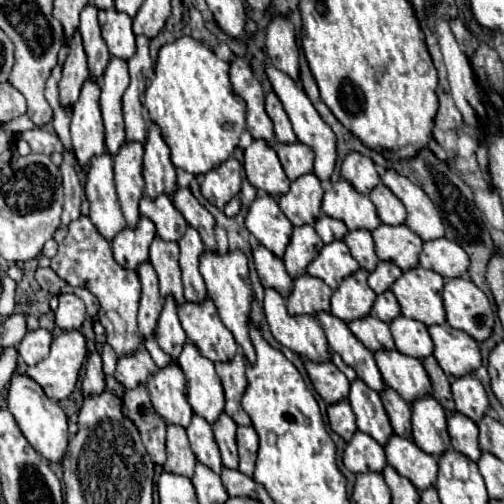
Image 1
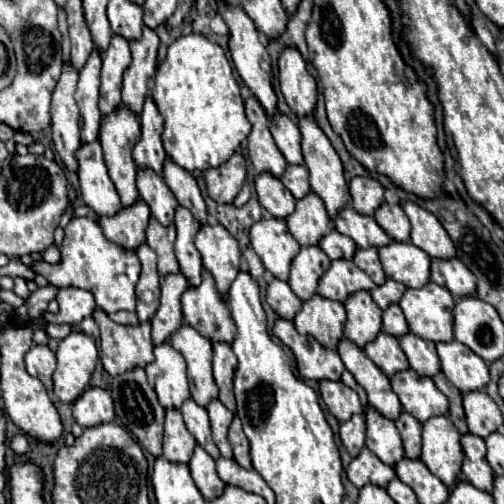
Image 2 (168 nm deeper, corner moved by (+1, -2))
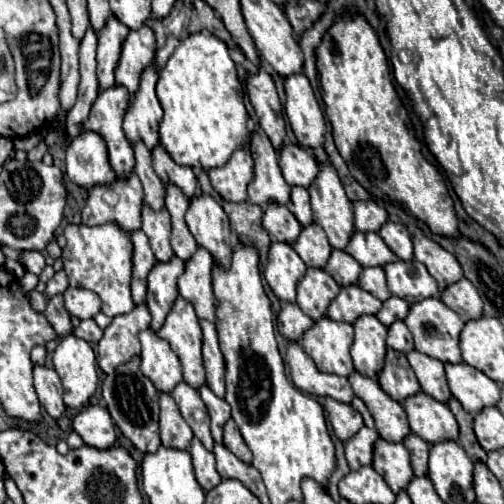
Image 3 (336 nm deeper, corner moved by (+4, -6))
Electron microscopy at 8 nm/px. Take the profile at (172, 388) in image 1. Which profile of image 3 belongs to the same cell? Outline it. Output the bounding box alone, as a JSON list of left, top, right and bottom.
[140,328,182,392]

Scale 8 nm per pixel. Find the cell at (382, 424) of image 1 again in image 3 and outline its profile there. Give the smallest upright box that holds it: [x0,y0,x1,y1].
[372,438,414,494]

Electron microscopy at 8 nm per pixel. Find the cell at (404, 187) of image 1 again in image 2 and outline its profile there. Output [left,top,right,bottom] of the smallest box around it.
[401,200,455,258]

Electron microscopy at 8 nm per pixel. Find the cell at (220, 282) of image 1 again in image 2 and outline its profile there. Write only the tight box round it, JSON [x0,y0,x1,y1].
[195,226,241,300]

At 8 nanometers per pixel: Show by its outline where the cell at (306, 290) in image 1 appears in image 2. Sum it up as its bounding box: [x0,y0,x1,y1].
[293,294,345,348]

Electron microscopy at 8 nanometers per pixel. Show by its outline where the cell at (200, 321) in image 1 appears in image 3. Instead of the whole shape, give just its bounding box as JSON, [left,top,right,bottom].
[178,246,216,322]

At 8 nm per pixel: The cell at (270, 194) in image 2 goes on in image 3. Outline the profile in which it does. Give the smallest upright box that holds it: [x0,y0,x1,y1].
[262,204,302,244]

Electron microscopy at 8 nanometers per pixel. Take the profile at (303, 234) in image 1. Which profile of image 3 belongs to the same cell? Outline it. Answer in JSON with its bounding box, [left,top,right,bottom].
[296,268,340,320]

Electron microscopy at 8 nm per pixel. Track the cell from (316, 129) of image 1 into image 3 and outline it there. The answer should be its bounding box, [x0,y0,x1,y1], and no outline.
[308,162,354,250]

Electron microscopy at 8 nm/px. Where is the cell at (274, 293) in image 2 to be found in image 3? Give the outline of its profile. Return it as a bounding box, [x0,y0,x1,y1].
[278,304,314,344]

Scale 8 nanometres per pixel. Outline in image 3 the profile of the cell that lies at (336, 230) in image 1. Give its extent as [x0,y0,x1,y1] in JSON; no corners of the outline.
[324,250,362,284]

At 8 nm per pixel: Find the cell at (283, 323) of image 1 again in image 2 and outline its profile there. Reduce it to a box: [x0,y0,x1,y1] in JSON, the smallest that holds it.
[273,318,345,380]

